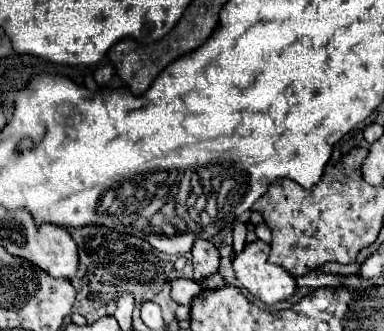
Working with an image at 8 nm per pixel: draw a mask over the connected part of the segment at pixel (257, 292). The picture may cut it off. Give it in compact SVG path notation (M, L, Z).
M264 241L246 243L246 247L236 253L232 267L236 273L236 279L262 303L276 303L282 299L288 299L294 289L296 281L278 265L268 261L270 247Z

